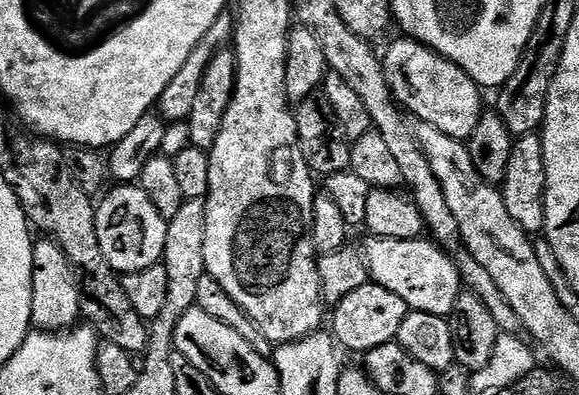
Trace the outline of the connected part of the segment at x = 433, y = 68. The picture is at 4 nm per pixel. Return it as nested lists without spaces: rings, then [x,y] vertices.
[[[399,36],[387,51],[382,51],[381,61],[395,101],[412,119],[420,118],[422,125],[437,128],[437,132],[445,132],[445,136],[453,136],[461,143],[473,136],[485,106],[479,95],[481,88],[462,68],[406,36]]]

